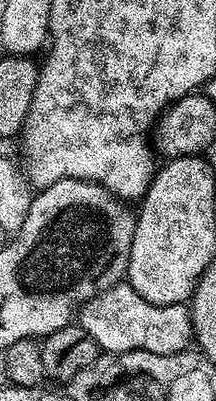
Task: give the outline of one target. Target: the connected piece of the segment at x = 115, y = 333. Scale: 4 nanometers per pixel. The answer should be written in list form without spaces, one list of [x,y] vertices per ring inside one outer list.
[[[127,281],[114,285],[86,301],[78,312],[78,325],[94,337],[104,353],[145,351],[173,355],[193,346],[192,313],[185,304],[154,305]]]

